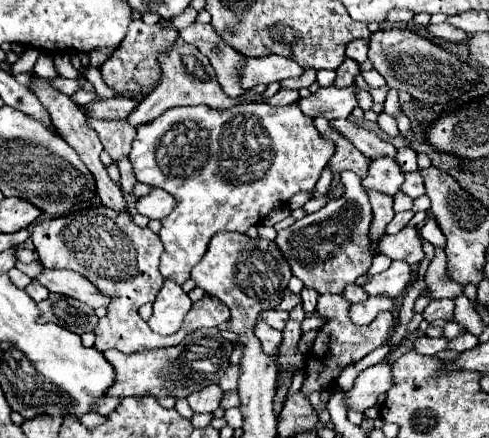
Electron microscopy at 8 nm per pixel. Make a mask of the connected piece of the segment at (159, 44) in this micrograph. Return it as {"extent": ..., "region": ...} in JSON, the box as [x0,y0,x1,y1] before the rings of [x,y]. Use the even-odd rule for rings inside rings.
{"extent":[101,20,177,94],"region":[[[135,20],[129,24],[129,32],[127,36],[123,38],[123,44],[119,48],[115,48],[113,56],[101,66],[101,74],[103,74],[103,80],[115,88],[117,92],[143,92],[143,94],[149,94],[157,82],[159,82],[159,76],[161,76],[161,70],[159,70],[159,62],[157,62],[157,56],[159,52],[163,50],[169,50],[173,40],[177,38],[177,30],[175,28],[159,28],[157,24],[153,26],[147,26],[143,24],[141,20]]]}

